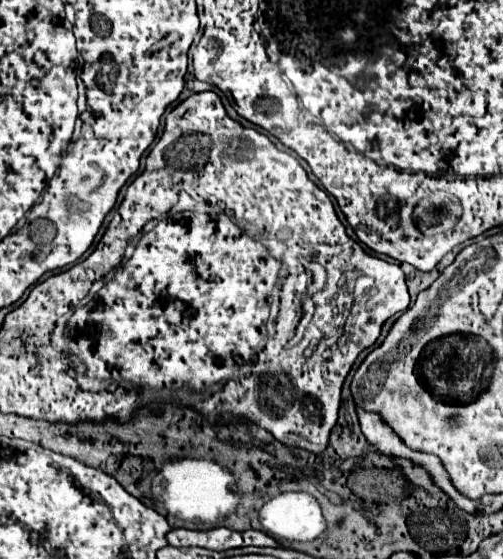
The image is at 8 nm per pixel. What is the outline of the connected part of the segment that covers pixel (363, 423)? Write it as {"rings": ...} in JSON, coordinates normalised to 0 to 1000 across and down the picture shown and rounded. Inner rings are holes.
{"rings":[[[708,735],[716,764],[730,782],[730,789],[738,796],[746,796],[761,814],[773,814],[773,818],[805,818],[805,821],[817,821],[817,825],[829,825],[833,832],[841,832],[849,843],[861,843],[869,835],[881,839],[881,828],[869,814],[845,814],[837,807],[825,807],[817,800],[809,800],[797,782],[781,778],[781,771],[761,757],[757,742],[746,742],[746,739],[730,739],[730,735]]]}

